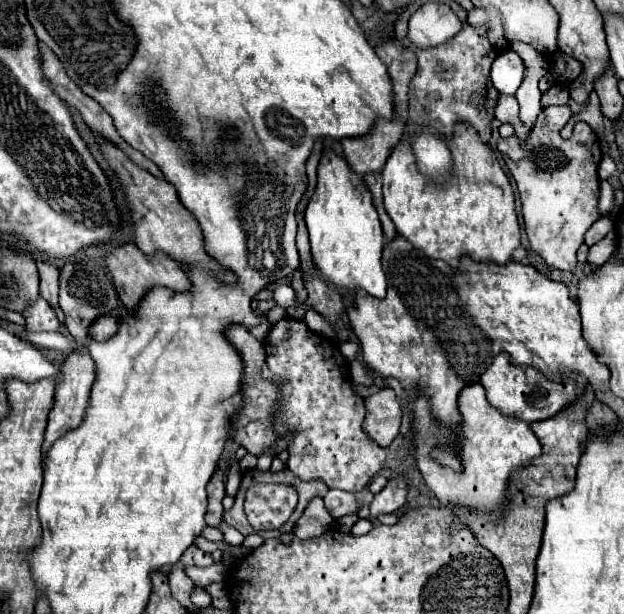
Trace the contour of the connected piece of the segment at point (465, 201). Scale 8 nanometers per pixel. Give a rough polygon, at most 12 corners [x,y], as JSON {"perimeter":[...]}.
{"perimeter":[[470,128],[434,184],[408,140],[382,170],[398,236],[458,268],[508,264],[514,191]]}

